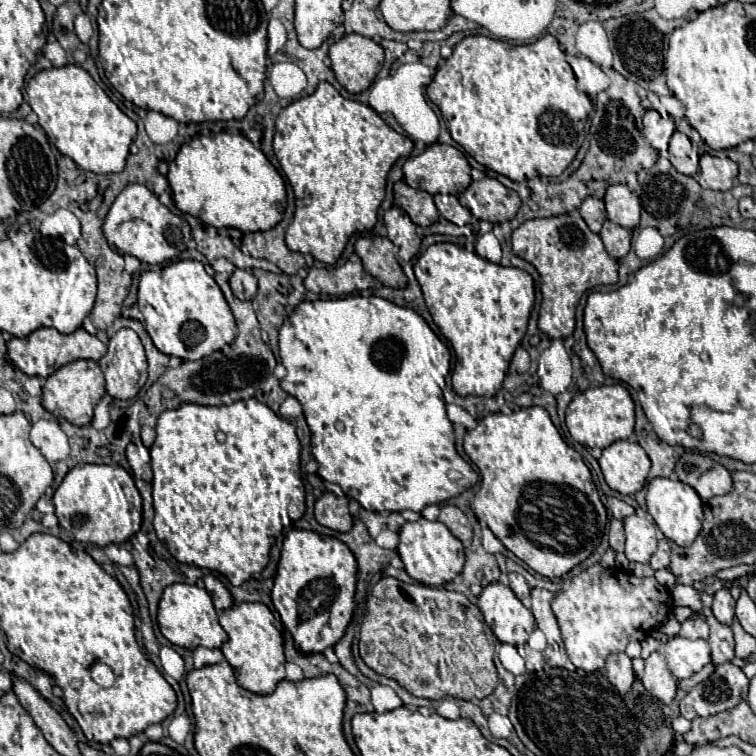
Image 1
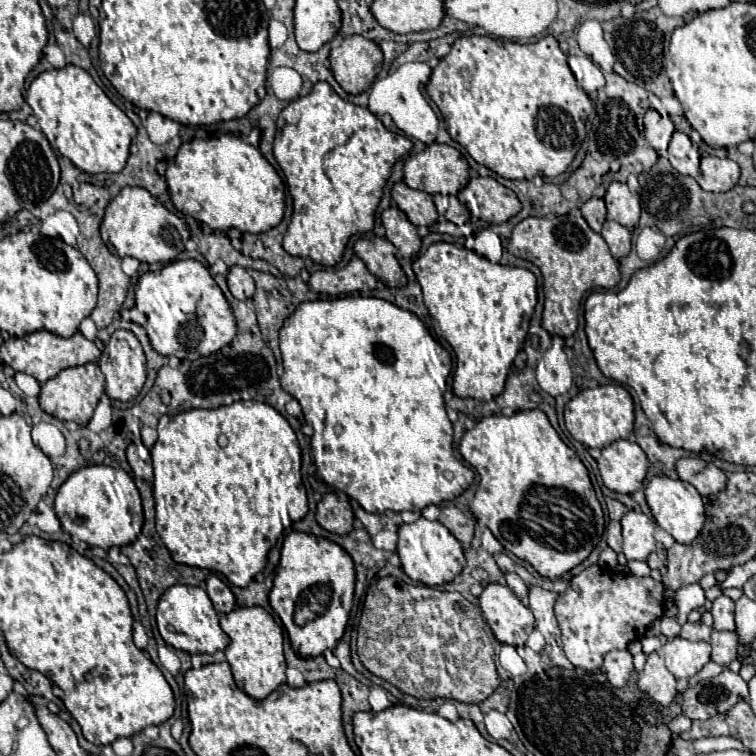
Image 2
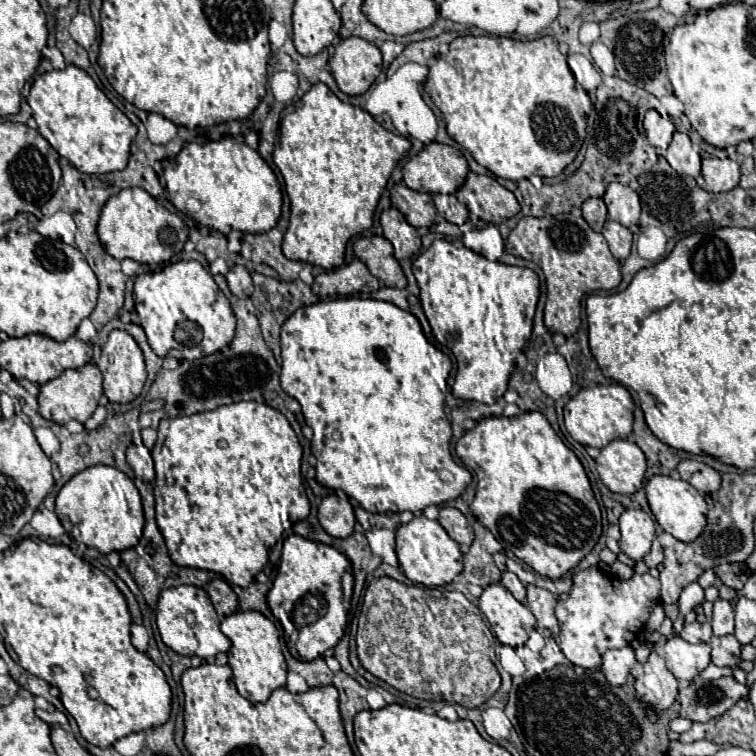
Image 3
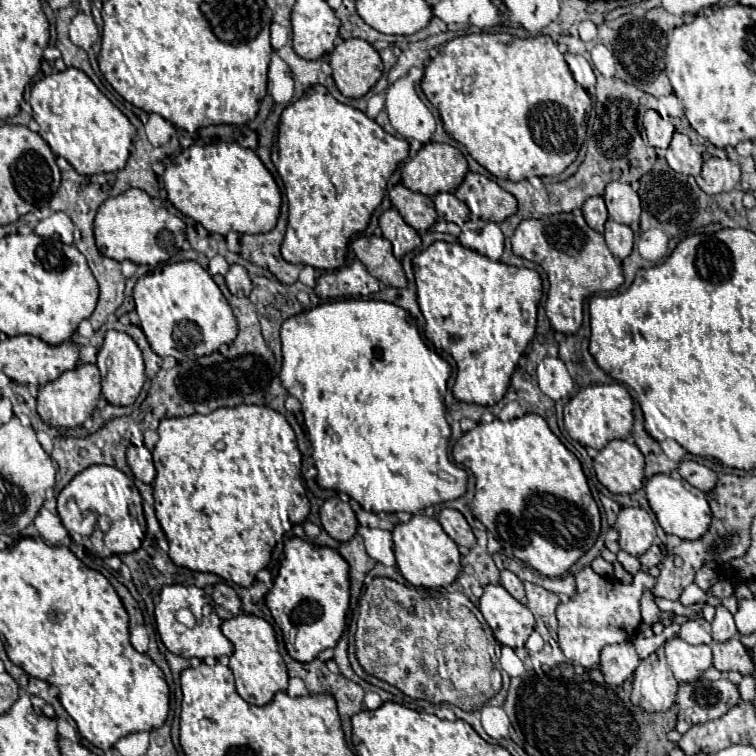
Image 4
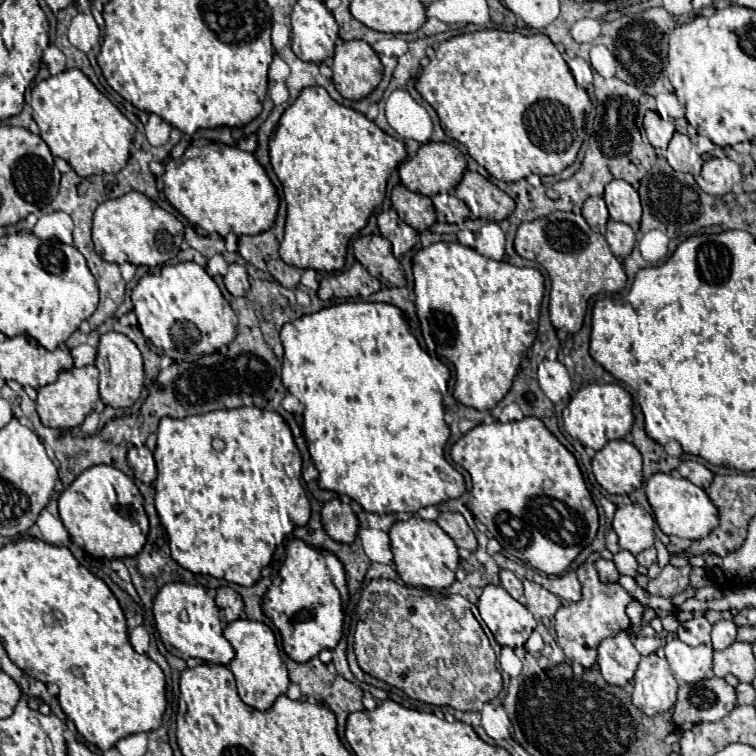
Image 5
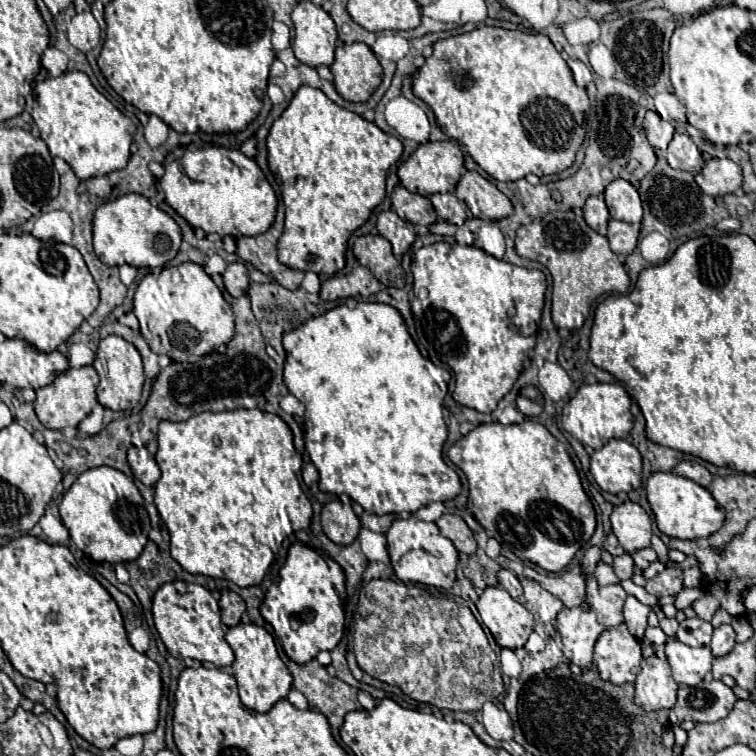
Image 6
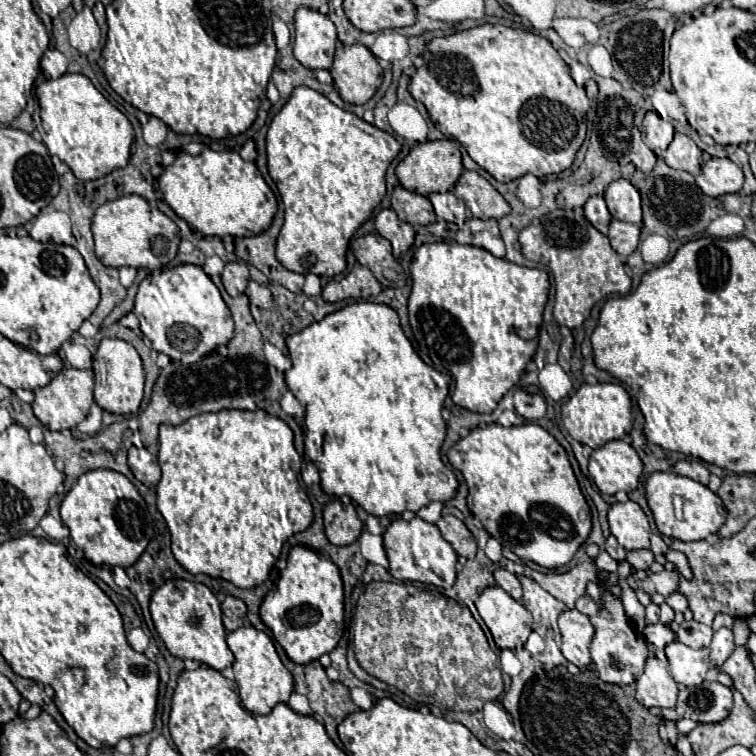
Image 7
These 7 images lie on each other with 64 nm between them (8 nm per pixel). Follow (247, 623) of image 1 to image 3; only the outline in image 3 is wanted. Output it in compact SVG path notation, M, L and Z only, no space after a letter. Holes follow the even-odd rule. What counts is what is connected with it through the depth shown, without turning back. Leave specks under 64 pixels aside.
M256 610L234 612L220 622L220 630L232 642L232 648L228 650L228 666L232 668L238 692L246 700L250 700L252 704L266 702L276 688L286 686L286 662L280 648L278 628L272 620Z

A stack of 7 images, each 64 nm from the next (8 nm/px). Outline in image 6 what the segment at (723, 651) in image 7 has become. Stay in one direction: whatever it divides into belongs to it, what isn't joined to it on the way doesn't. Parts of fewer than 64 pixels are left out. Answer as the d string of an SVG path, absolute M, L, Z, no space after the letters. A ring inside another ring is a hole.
M722 624L718 628L714 628L712 634L712 654L714 656L724 656L734 648L736 640L734 640L734 630L730 624Z

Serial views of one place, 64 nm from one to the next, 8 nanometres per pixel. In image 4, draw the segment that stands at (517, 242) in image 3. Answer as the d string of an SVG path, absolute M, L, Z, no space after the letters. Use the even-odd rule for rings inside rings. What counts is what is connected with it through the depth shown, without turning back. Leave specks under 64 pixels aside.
M580 212L572 214L554 214L544 220L522 220L514 230L512 238L512 252L526 260L538 262L548 276L548 300L546 300L546 316L550 326L564 334L574 334L582 324L582 306L584 298L596 292L610 292L618 290L624 282L620 260L616 260L604 236L594 232ZM606 276L606 282L600 282Z

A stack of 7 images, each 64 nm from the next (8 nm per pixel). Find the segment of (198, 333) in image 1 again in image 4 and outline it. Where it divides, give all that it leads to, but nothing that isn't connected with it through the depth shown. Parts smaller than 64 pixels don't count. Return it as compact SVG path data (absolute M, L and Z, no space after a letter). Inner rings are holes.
M176 262L164 266L160 272L140 276L134 286L134 302L140 328L152 350L162 358L172 356L178 362L186 362L212 354L222 344L230 344L236 338L236 318L232 308L212 276L198 262Z

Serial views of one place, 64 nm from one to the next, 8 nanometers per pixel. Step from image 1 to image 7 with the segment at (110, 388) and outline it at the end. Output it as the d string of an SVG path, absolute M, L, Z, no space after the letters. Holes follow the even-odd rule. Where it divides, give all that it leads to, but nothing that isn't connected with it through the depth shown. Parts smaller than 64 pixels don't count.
M104 338L98 346L94 356L94 374L96 374L96 388L94 398L102 410L112 414L134 414L144 396L145 372L138 352L132 344L118 340L118 338Z

